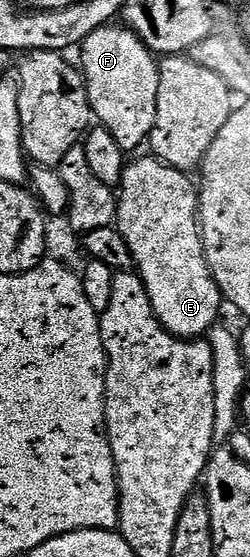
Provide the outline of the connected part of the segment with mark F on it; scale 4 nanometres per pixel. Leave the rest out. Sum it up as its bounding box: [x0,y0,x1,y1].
[81,24,159,152]

